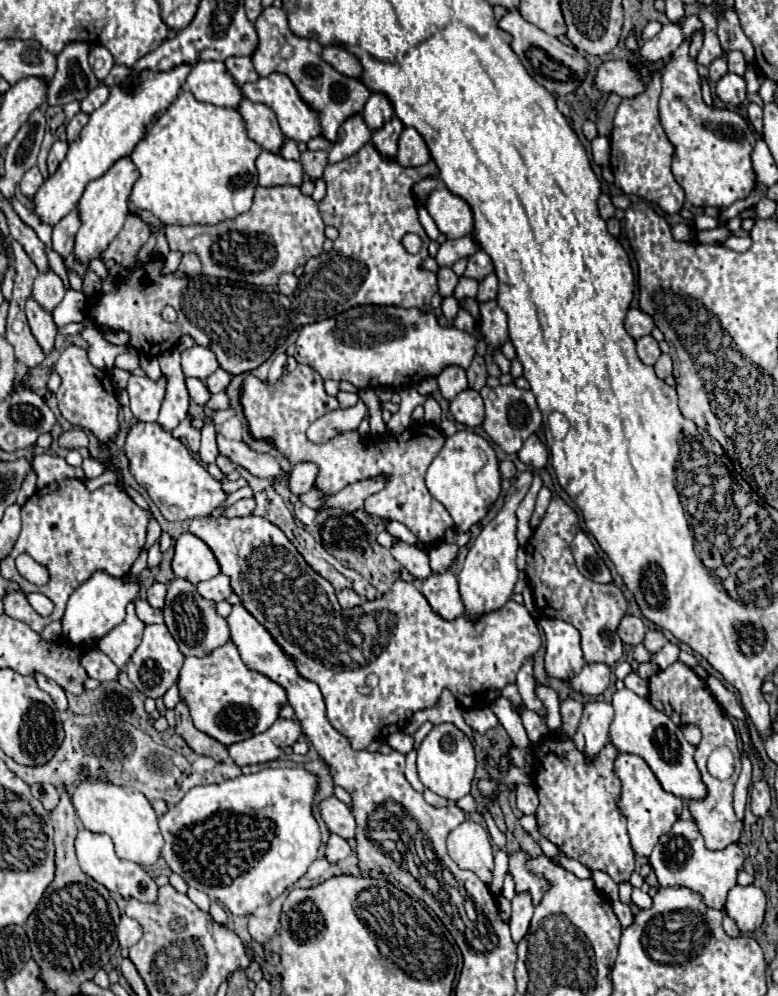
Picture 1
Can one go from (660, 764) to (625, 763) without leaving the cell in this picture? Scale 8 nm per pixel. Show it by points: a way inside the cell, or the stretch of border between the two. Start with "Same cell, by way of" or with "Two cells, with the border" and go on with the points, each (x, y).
Two cells, with the border (618, 752), (632, 753), (643, 758), (659, 780), (659, 783), (661, 783), (661, 787), (667, 793), (680, 797), (684, 802)

